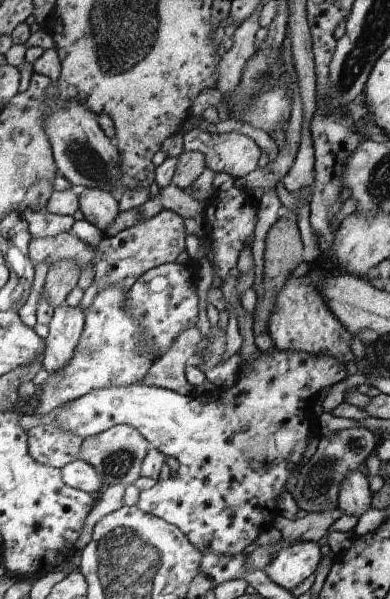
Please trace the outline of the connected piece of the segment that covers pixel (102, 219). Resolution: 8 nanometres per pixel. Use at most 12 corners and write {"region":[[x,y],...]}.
{"region":[[85,188],[78,200],[84,219],[103,234],[120,213],[118,199]]}

